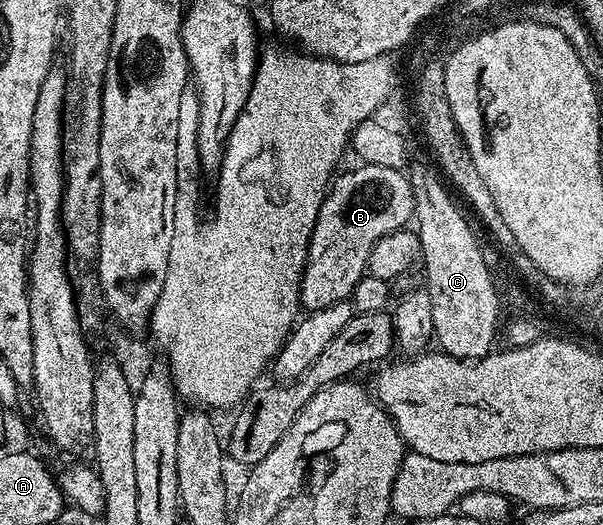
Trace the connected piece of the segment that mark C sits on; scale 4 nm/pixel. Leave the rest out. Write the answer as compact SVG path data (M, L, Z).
M429 162L418 163L408 171L410 187L414 190L414 206L416 208L416 232L422 243L421 262L426 263L425 286L430 292L432 301L432 325L434 326L434 339L439 343L445 354L463 361L477 361L491 354L494 338L499 338L497 291L493 285L491 264L486 264L486 255L474 236L468 220L462 216L460 208L454 204L455 196L448 190L447 184L440 178L439 172Z

